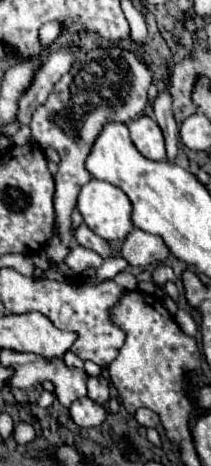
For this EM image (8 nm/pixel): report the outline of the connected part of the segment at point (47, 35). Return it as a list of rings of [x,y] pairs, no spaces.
[[[56,21],[42,25],[42,29],[40,29],[40,41],[42,41],[42,45],[50,47],[60,33],[62,33],[62,25],[56,23]]]

